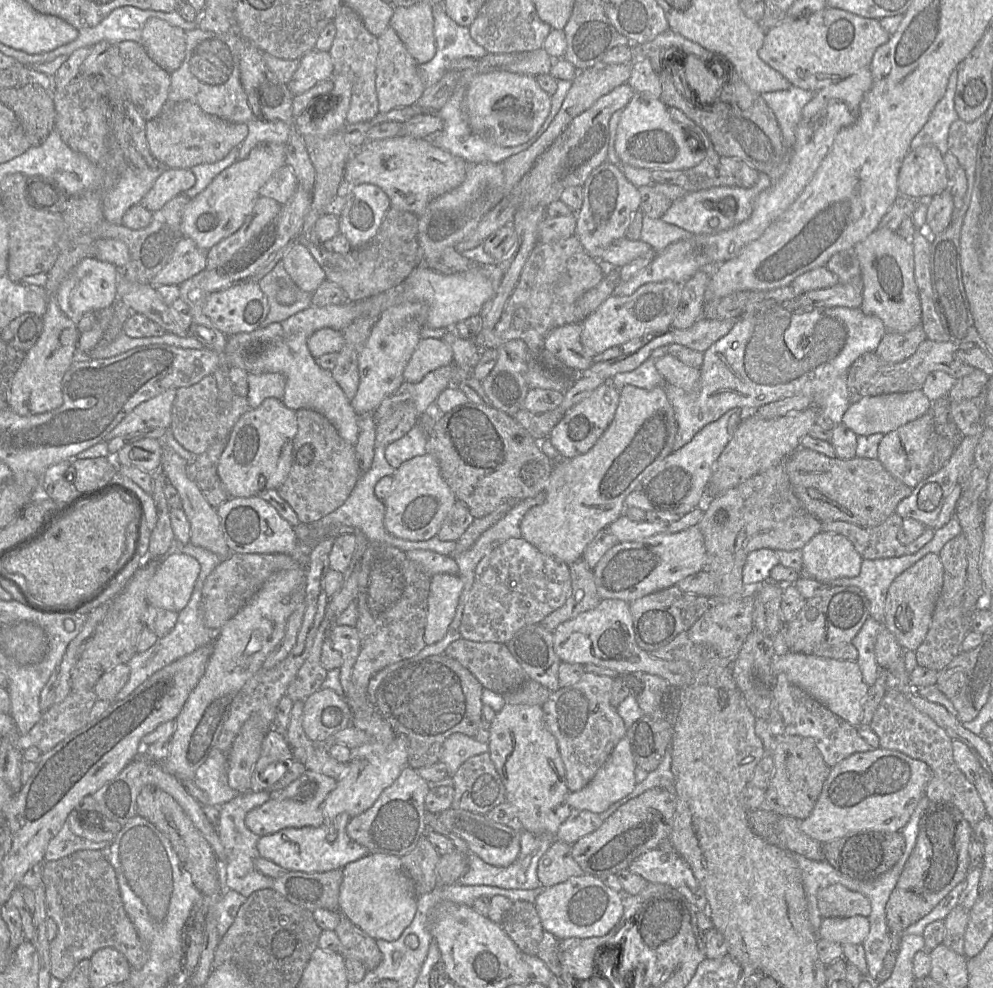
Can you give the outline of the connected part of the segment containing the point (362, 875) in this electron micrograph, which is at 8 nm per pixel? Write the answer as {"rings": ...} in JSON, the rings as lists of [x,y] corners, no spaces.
{"rings":[[[368,854],[342,868],[339,912],[375,940],[397,940],[412,922],[417,900],[414,883],[398,856]]]}

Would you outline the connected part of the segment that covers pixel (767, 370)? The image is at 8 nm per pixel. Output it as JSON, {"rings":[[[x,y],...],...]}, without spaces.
{"rings":[[[759,301],[750,304],[733,328],[703,352],[700,383],[695,393],[688,394],[678,387],[665,384],[655,367],[656,361],[649,358],[630,372],[616,374],[610,382],[618,390],[626,385],[646,390],[664,387],[674,409],[678,427],[673,451],[690,442],[704,426],[716,421],[733,408],[755,411],[764,405],[793,395],[809,397],[812,406],[817,409],[816,424],[832,431],[842,423],[842,417],[851,405],[847,388],[849,368],[863,354],[875,352],[887,330],[880,318],[865,314],[860,307],[814,308],[810,313],[800,315],[788,311],[781,303]]]}

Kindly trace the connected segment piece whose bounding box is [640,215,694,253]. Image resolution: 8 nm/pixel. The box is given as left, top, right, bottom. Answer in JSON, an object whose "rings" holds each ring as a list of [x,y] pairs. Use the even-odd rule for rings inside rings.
{"rings":[[[644,215],[640,240],[648,243],[657,253],[664,251],[672,243],[693,236],[691,232],[669,224],[661,218],[653,219]]]}

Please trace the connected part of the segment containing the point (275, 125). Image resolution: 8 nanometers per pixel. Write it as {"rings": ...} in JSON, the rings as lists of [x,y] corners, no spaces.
{"rings":[[[256,117],[248,123],[248,134],[240,144],[237,160],[247,158],[250,151],[265,142],[286,144],[289,138],[290,126],[282,121],[263,121]]]}

